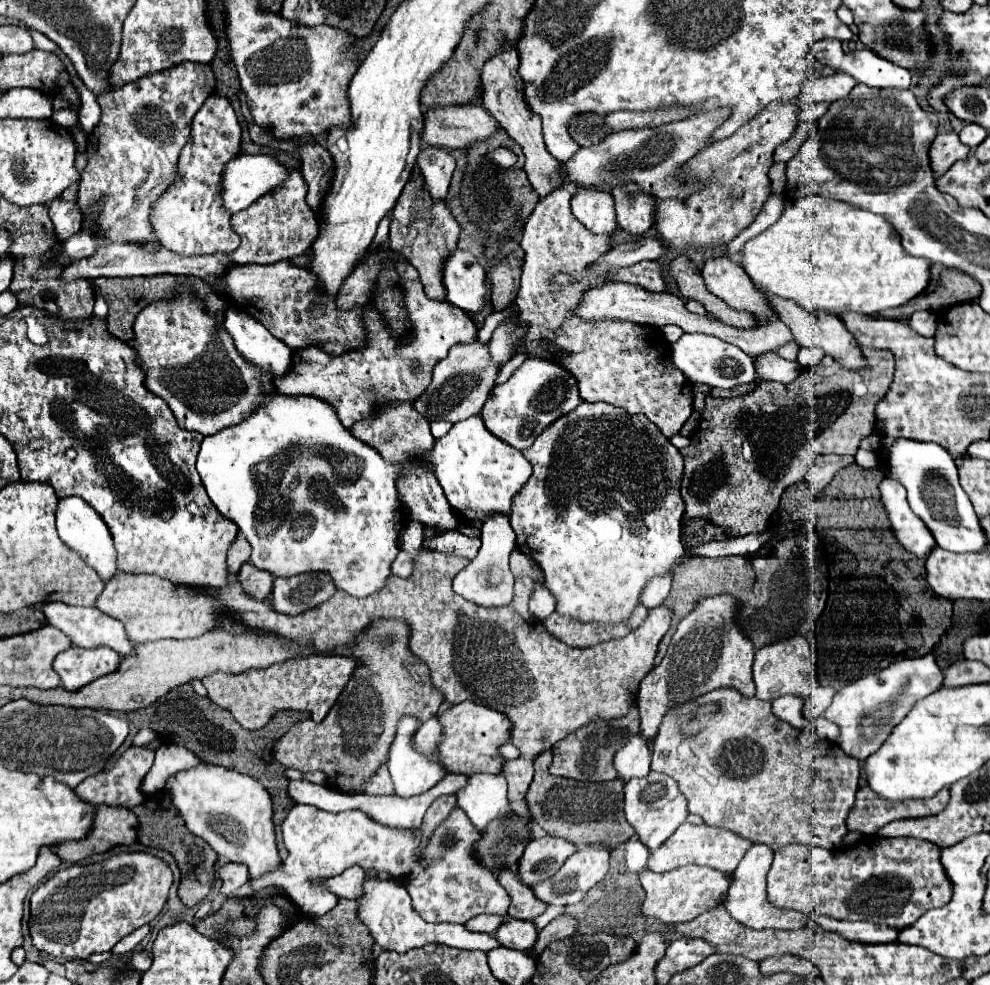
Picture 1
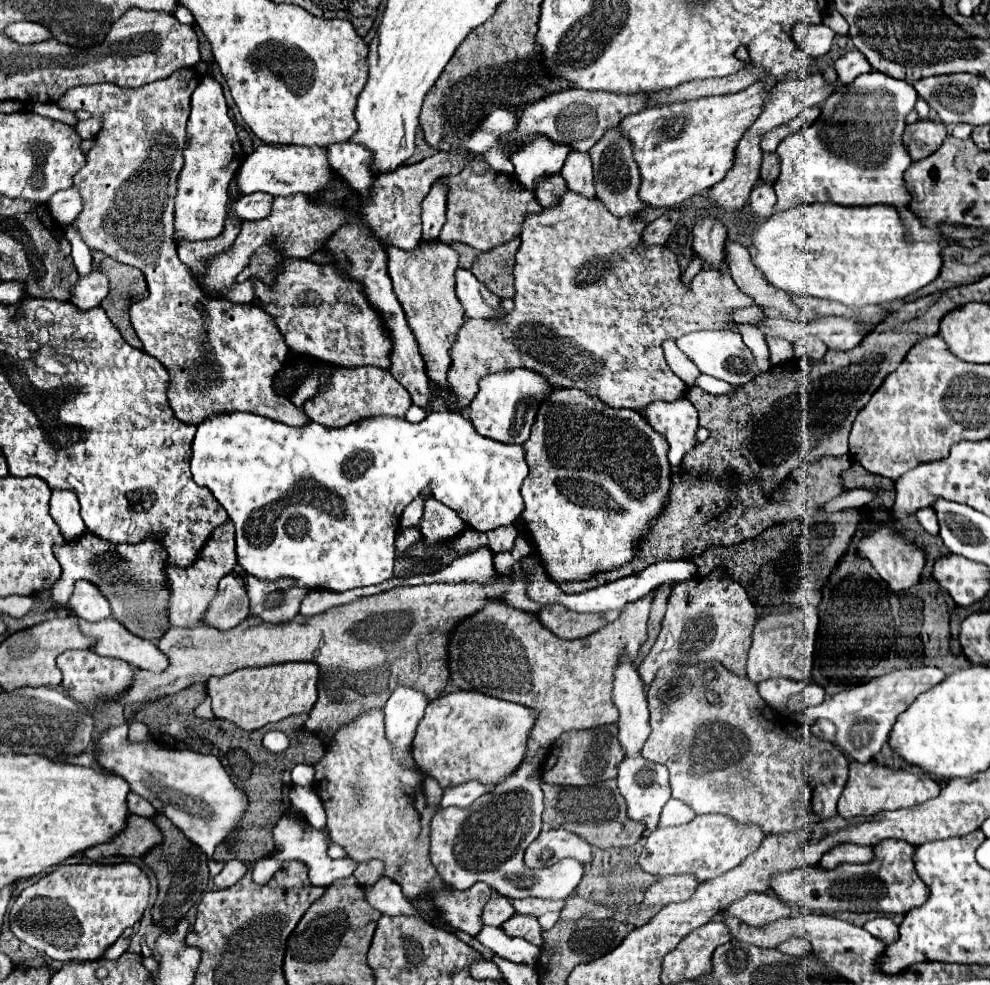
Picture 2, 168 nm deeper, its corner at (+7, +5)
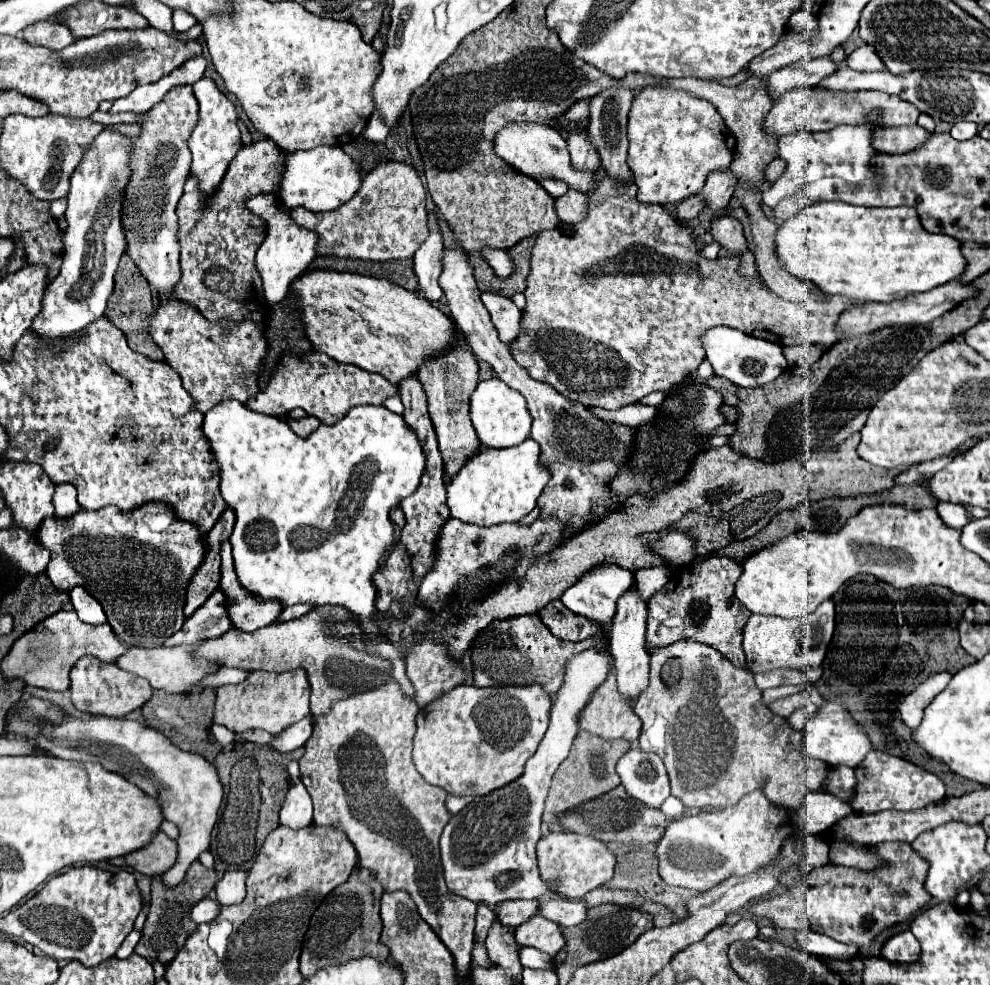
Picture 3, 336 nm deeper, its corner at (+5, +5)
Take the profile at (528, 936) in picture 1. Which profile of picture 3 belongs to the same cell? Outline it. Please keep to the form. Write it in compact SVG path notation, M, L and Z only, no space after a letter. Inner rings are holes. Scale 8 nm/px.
M533 916L531 920L515 928L515 938L521 946L533 946L551 956L555 956L565 946L561 928L543 916Z

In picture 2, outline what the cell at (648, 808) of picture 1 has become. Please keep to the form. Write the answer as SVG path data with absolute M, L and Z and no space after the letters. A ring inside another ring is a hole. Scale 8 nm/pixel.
M643 756L635 758L625 758L619 764L619 792L627 802L627 816L631 820L643 822L647 832L655 830L659 826L659 816L665 806L665 802L671 798L671 788L669 788L669 770L663 764L655 764L645 760Z

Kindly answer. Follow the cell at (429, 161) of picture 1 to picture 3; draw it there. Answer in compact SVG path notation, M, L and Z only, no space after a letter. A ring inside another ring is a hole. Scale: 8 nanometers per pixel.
M429 214L429 238L415 252L415 274L419 280L419 292L429 302L439 302L443 298L443 290L439 290L441 276L441 256L443 256L443 240L437 228L437 216Z

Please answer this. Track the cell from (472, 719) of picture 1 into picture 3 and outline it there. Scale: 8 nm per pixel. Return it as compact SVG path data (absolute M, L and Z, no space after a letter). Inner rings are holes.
M539 684L527 686L457 686L417 714L417 734L413 740L413 764L419 774L433 786L453 796L485 796L507 786L523 774L525 762L535 754L549 724L551 696Z

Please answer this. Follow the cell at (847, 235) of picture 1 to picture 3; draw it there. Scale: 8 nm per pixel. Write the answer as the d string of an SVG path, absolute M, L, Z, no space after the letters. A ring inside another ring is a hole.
M819 202L799 210L793 218L783 222L775 242L777 256L787 272L813 282L825 294L843 294L865 302L891 302L911 292L927 292L959 278L967 266L967 260L961 254L961 242L951 236L927 232L921 226L915 208L909 206L865 208L847 202Z

